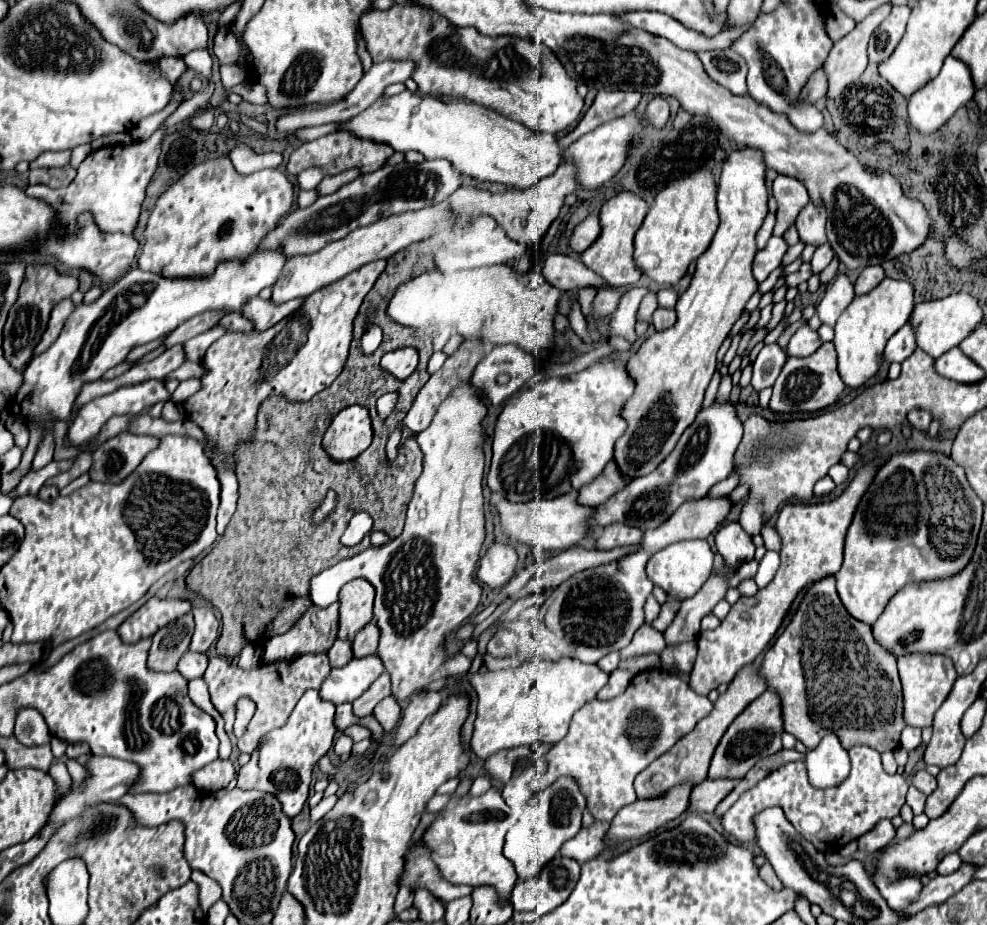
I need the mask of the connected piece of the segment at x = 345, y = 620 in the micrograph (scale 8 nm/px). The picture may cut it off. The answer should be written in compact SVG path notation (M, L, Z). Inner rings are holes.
M351 580L339 592L339 638L353 640L355 634L373 618L375 590L365 580Z

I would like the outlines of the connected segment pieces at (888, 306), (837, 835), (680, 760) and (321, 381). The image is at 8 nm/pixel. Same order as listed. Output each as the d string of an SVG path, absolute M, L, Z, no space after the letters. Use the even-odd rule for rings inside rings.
M885 278L867 296L855 296L849 308L835 324L835 350L839 358L839 374L849 388L863 386L879 372L887 340L909 320L913 312L913 288L907 280Z
M855 746L849 750L851 758L851 774L849 778L827 790L811 788L805 776L803 762L791 762L783 768L771 772L765 780L761 780L755 788L747 790L723 816L723 828L733 834L741 842L755 842L755 828L751 828L751 820L755 814L769 806L781 806L787 814L787 820L795 826L795 830L815 844L819 852L839 852L847 842L857 840L875 828L881 820L891 820L899 814L905 804L907 780L901 774L887 774L881 766L881 756L869 746Z
M747 664L743 670L739 670L739 674L731 680L727 692L723 692L719 696L719 700L715 702L713 710L709 716L705 716L693 732L689 732L687 736L683 736L669 752L665 752L661 758L657 758L649 768L645 768L637 778L635 778L635 792L637 798L657 798L661 796L665 790L673 788L679 782L693 782L699 784L701 780L707 778L707 770L709 770L709 762L711 756L721 740L721 736L725 734L725 730L729 728L729 724L747 708L747 704L751 704L759 694L763 694L767 690L767 680L759 674L759 666L755 664Z
M375 260L335 282L331 290L341 294L341 304L329 314L319 310L323 298L323 290L319 290L307 296L297 312L265 332L229 332L213 342L203 358L207 368L207 374L201 380L203 388L195 398L189 398L183 404L187 418L201 426L217 450L227 452L233 460L237 442L251 438L257 408L265 398L285 394L289 400L311 400L315 394L323 392L345 366L353 320L363 298L373 288L385 266L387 260Z

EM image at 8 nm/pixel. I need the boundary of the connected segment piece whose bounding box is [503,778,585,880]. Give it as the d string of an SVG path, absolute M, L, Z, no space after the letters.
M559 778L555 784L551 784L551 788L543 790L541 794L535 794L533 800L525 804L523 814L507 832L503 848L503 856L515 866L517 880L535 878L541 868L555 858L559 848L579 832L583 808L583 794L579 792L579 788L575 788L575 782L567 778Z

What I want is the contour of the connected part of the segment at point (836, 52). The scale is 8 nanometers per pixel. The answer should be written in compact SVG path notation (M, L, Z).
M891 4L879 6L875 12L871 12L867 18L857 22L857 26L837 40L829 52L829 58L825 60L825 72L829 78L829 98L841 96L849 84L853 84L863 70L867 68L867 42L869 36L875 32L875 28L889 16Z

